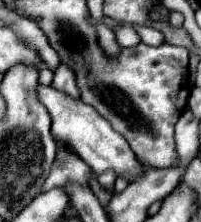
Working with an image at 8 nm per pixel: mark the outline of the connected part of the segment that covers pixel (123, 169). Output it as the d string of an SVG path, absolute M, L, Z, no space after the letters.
M39 85L39 101L47 107L53 123L51 123L51 133L55 139L65 141L97 175L105 173L107 169L113 169L115 175L129 175L129 181L139 179L143 175L137 157L133 155L129 143L113 131L109 121L105 121L91 105L85 105L81 99L71 99L65 93L55 91L53 87L43 87Z

